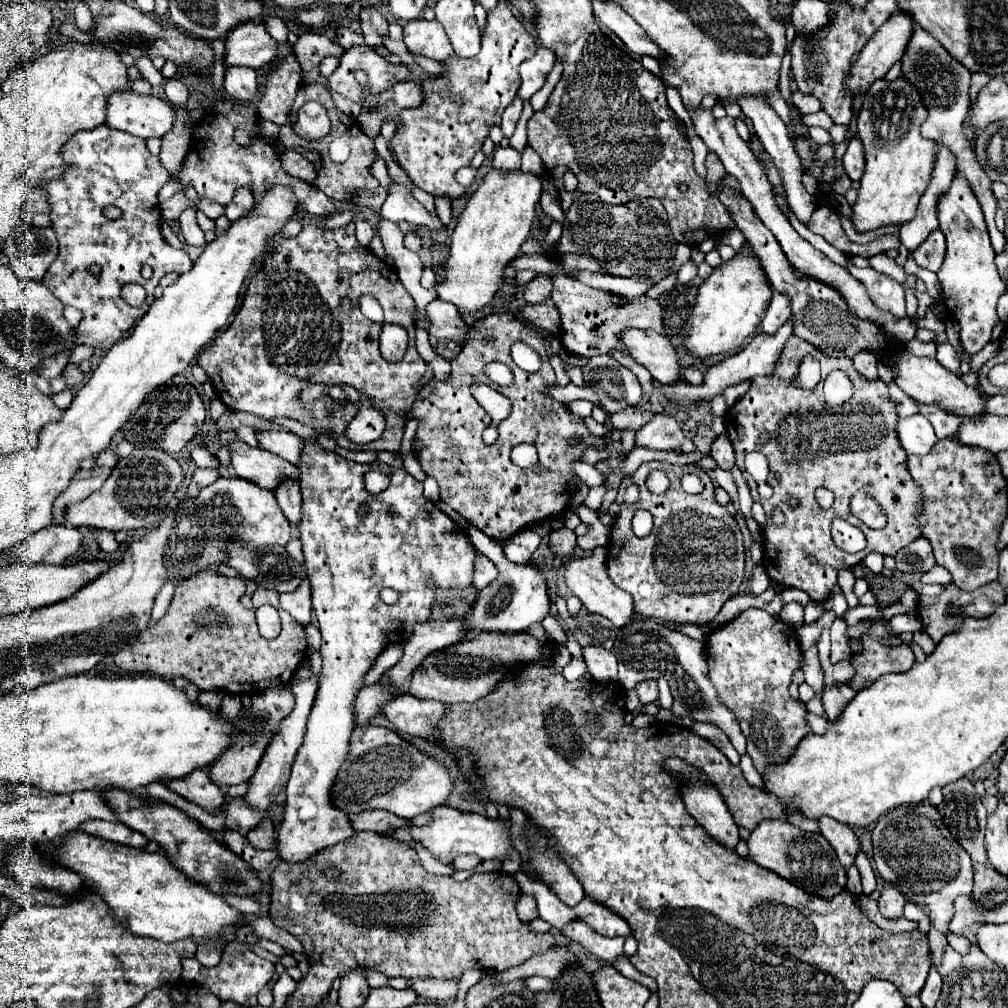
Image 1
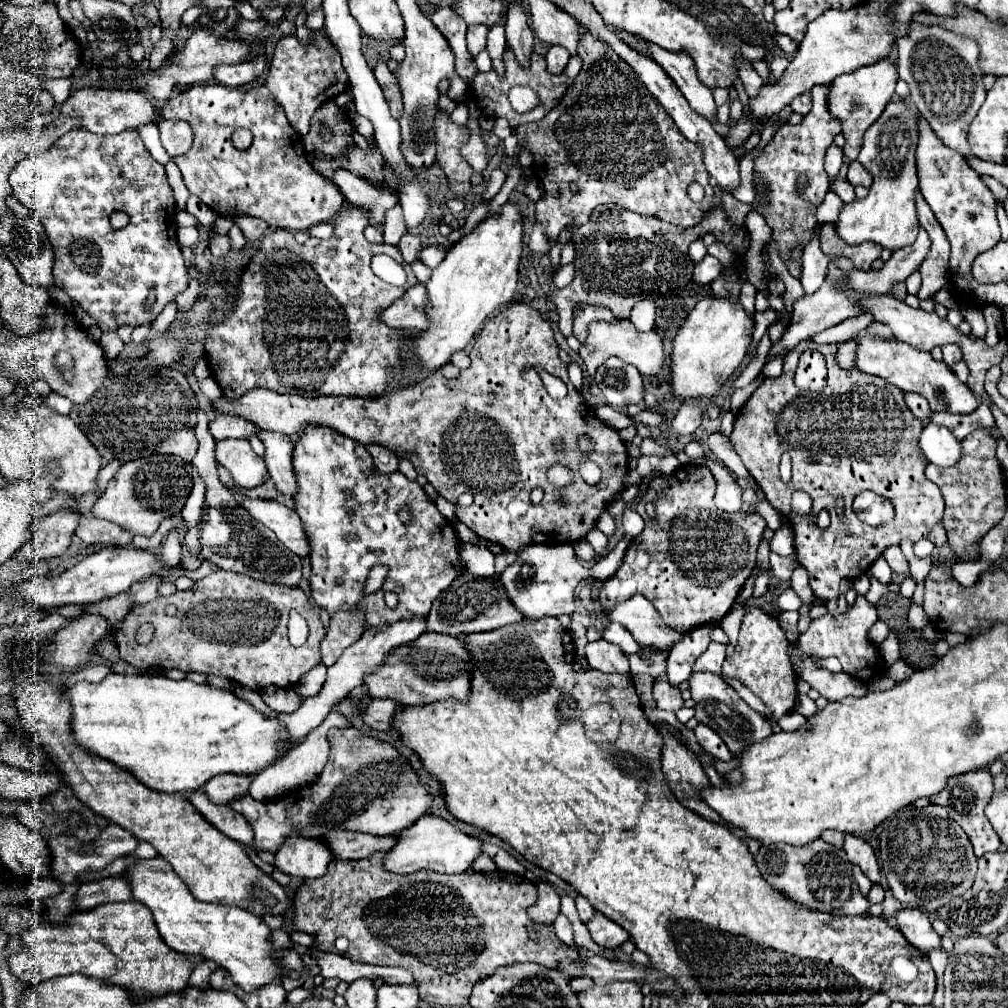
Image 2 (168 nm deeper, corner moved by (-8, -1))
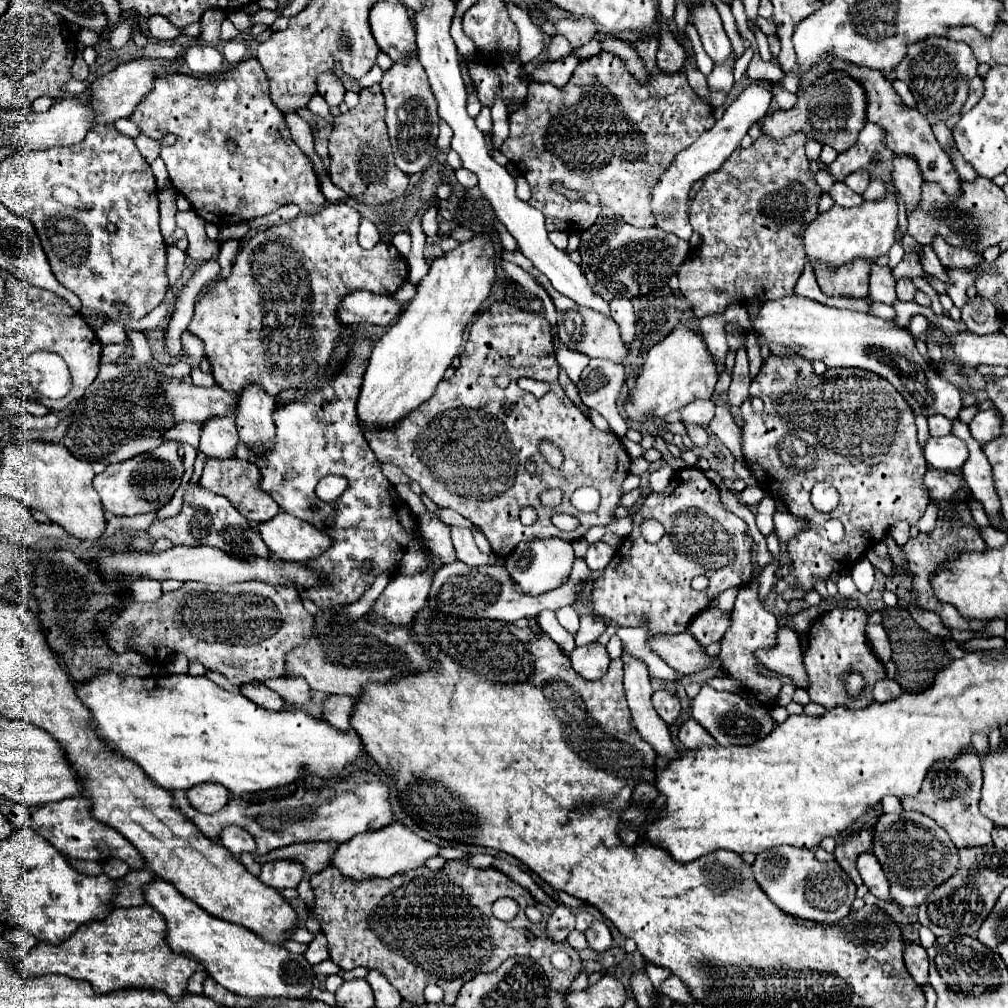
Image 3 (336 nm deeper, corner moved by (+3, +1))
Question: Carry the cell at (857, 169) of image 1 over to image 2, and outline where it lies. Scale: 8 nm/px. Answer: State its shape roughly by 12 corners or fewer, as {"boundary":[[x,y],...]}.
{"boundary":[[858,161],[848,167],[852,185],[870,187],[870,173]]}

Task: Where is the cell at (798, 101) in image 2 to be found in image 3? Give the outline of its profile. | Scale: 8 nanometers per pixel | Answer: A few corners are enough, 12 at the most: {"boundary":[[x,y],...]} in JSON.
{"boundary":[[773,87],[775,101],[781,109],[791,109],[797,95],[779,87]]}

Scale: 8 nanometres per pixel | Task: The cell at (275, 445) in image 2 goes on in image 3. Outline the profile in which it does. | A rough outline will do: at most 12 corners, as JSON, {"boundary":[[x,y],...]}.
{"boundary":[[247,385],[239,393],[239,439],[263,455],[275,439],[275,397]]}

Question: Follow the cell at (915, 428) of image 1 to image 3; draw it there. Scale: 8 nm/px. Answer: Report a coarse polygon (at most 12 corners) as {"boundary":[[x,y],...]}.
{"boundary":[[953,435],[929,437],[923,453],[933,469],[957,471],[969,457]]}

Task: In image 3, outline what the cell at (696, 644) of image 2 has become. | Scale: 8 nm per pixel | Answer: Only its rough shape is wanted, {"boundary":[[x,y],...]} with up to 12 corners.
{"boundary":[[703,609],[689,631],[703,647],[721,641],[731,613]]}

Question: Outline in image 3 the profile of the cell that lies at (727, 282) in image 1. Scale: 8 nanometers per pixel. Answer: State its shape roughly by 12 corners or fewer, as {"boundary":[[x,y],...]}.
{"boundary":[[687,325],[649,349],[623,407],[647,423],[711,399],[715,363]]}

